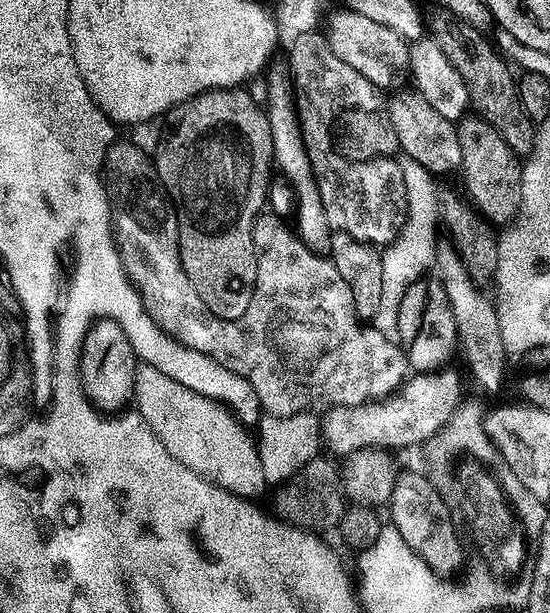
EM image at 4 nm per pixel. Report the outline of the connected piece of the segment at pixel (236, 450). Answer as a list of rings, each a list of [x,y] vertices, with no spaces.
[[[138,363],[134,369],[134,398],[132,400],[137,414],[142,420],[154,430],[164,441],[164,449],[176,457],[188,469],[192,469],[200,477],[207,479],[209,483],[214,483],[218,487],[223,487],[232,495],[240,495],[243,499],[253,500],[254,495],[258,495],[268,487],[264,477],[264,469],[260,465],[258,448],[255,440],[245,435],[243,424],[234,418],[227,408],[217,404],[213,399],[205,399],[200,393],[180,385],[178,381],[172,381],[170,377],[164,377],[160,369],[152,369],[152,365]]]

